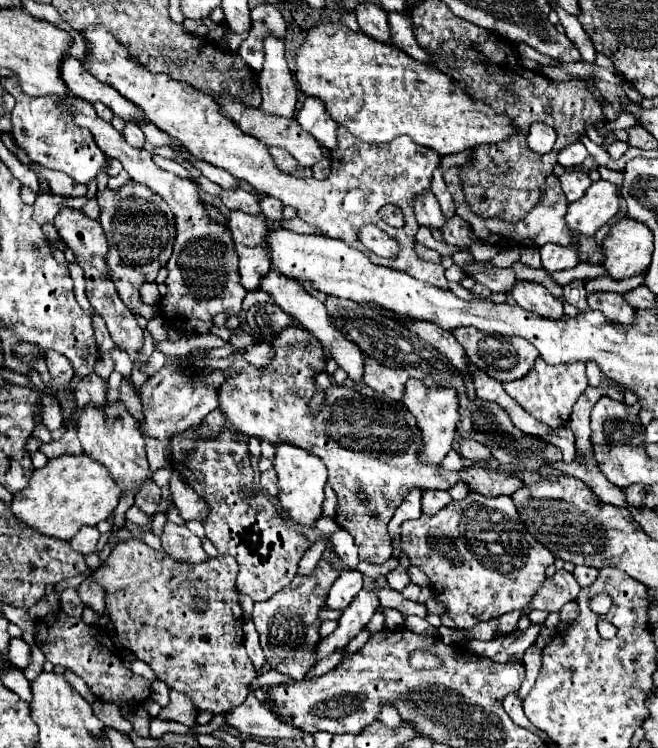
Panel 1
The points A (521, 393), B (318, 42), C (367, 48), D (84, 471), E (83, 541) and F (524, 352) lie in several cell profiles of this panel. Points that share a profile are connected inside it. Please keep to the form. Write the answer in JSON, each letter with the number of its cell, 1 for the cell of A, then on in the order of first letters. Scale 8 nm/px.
{"A":1,"B":2,"C":2,"D":3,"E":4,"F":5}

